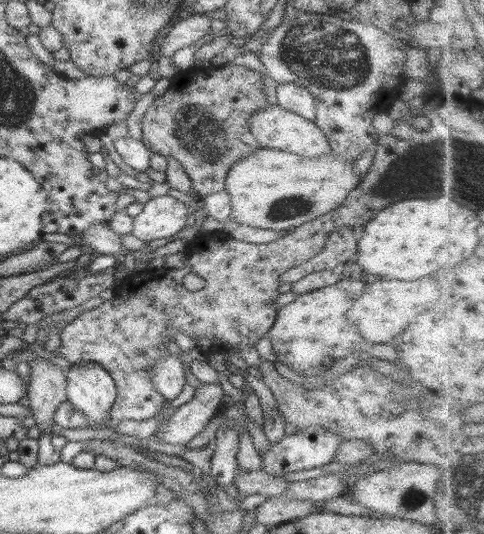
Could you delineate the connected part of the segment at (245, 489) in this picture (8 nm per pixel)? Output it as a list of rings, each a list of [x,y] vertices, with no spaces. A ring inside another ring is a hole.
[[[252,470],[237,472],[235,476],[235,488],[244,497],[255,494],[265,494],[269,497],[279,496],[284,493],[289,483],[283,477],[273,477],[266,471]]]

